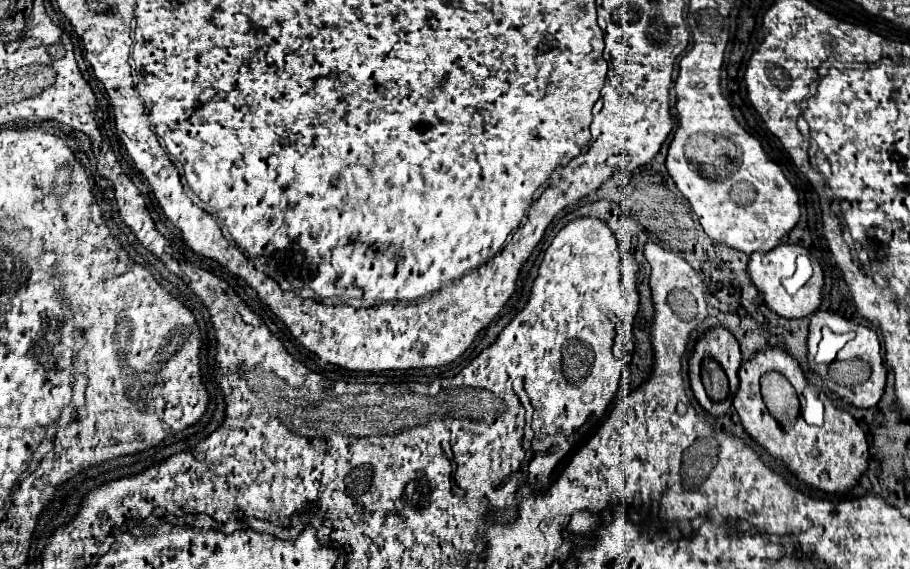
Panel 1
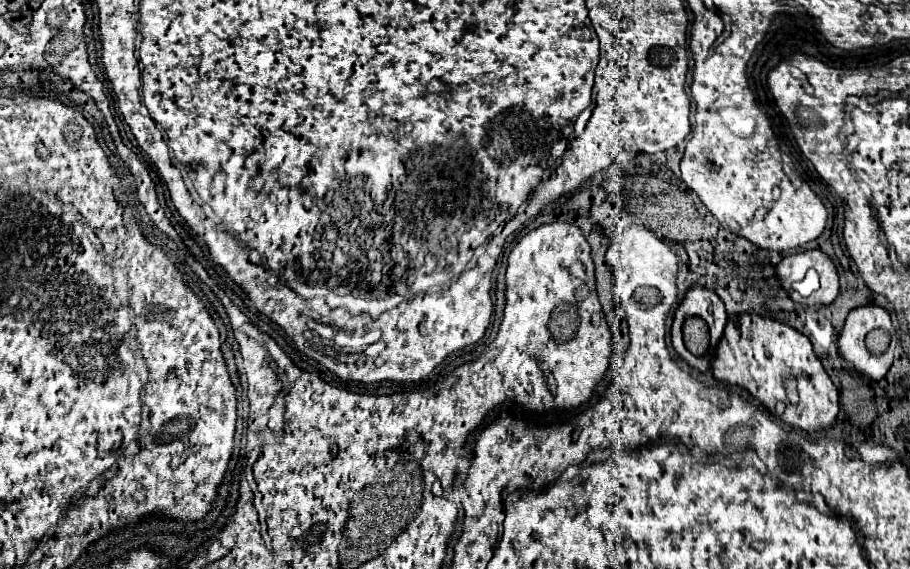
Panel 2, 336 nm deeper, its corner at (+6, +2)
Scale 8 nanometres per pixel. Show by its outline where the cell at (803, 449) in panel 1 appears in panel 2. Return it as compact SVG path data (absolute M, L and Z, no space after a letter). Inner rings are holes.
M740 313L728 317L724 335L716 347L716 357L712 359L710 369L716 379L748 389L748 393L754 395L772 413L776 403L786 401L786 423L804 431L824 429L832 425L840 411L838 391L828 373L824 371L820 359L816 357L810 339L792 329L790 325L760 315ZM786 375L792 375L798 381L800 403L794 407L790 407L792 403L784 393Z

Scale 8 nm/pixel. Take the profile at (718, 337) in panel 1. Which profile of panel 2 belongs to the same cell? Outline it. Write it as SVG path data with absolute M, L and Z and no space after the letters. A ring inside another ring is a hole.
M694 285L694 287L688 287L686 295L684 295L684 301L680 303L680 307L676 309L676 315L674 315L674 323L672 323L672 345L674 349L678 351L678 355L682 355L682 359L698 369L698 371L708 371L710 369L710 359L714 357L714 351L716 351L716 345L724 333L724 327L726 327L726 321L728 321L728 315L726 315L726 309L724 309L724 303L720 301L720 297L702 287L702 285ZM686 317L702 317L708 327L710 327L710 351L702 357L696 357L692 355L684 343L682 343L682 323Z

